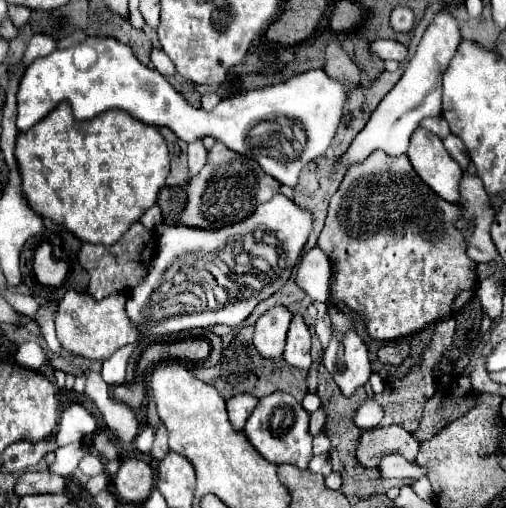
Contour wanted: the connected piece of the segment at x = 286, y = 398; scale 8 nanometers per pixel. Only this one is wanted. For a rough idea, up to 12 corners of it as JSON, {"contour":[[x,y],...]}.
{"contour":[[288,393],[258,401],[244,435],[274,465],[306,469],[308,413]]}

